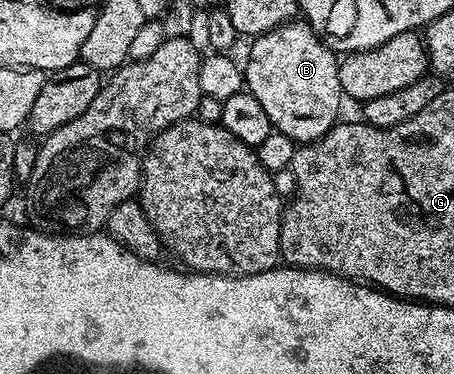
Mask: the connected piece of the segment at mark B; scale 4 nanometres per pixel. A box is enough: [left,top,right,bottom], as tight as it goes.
[244,22,344,146]

